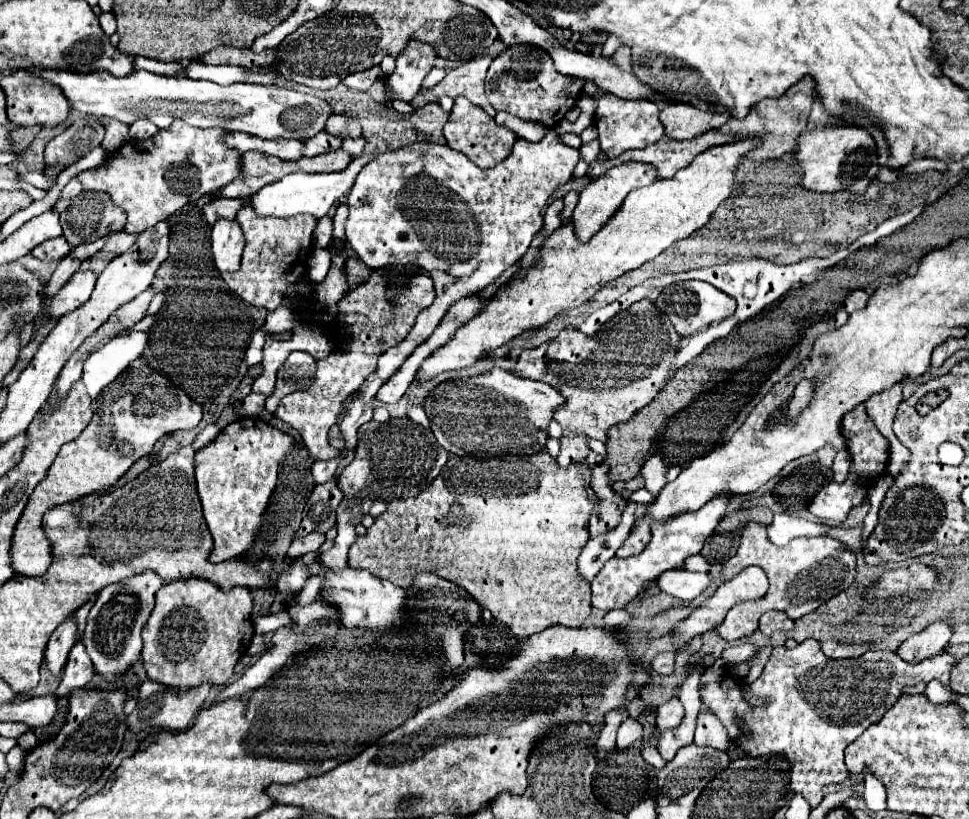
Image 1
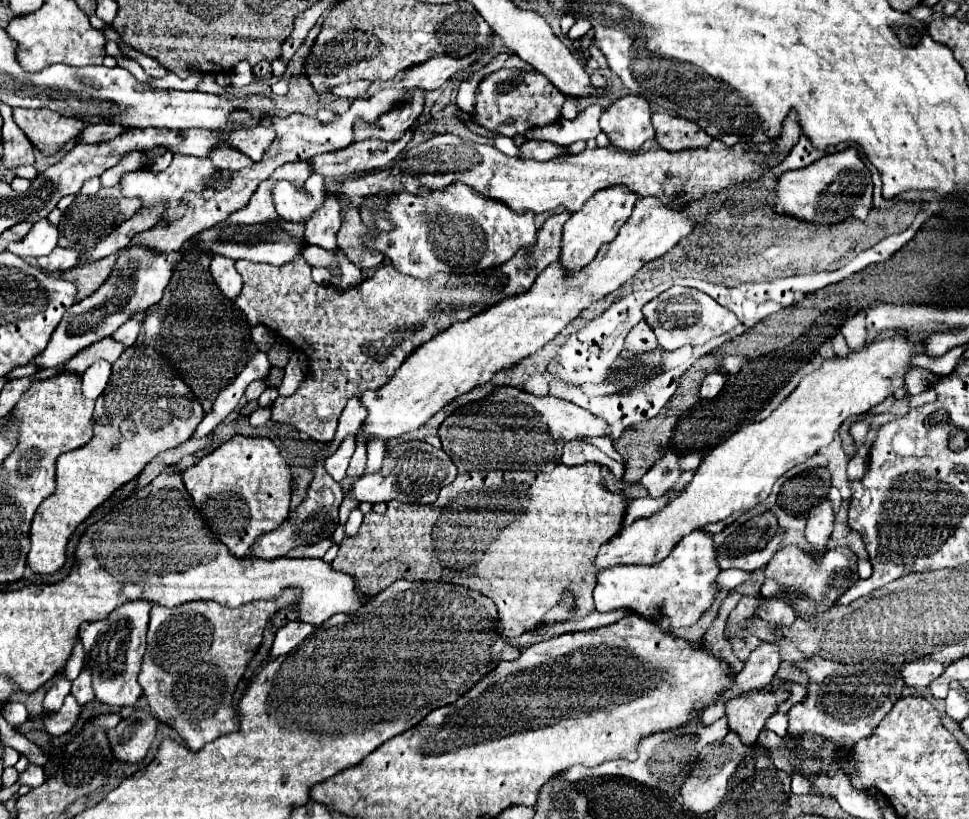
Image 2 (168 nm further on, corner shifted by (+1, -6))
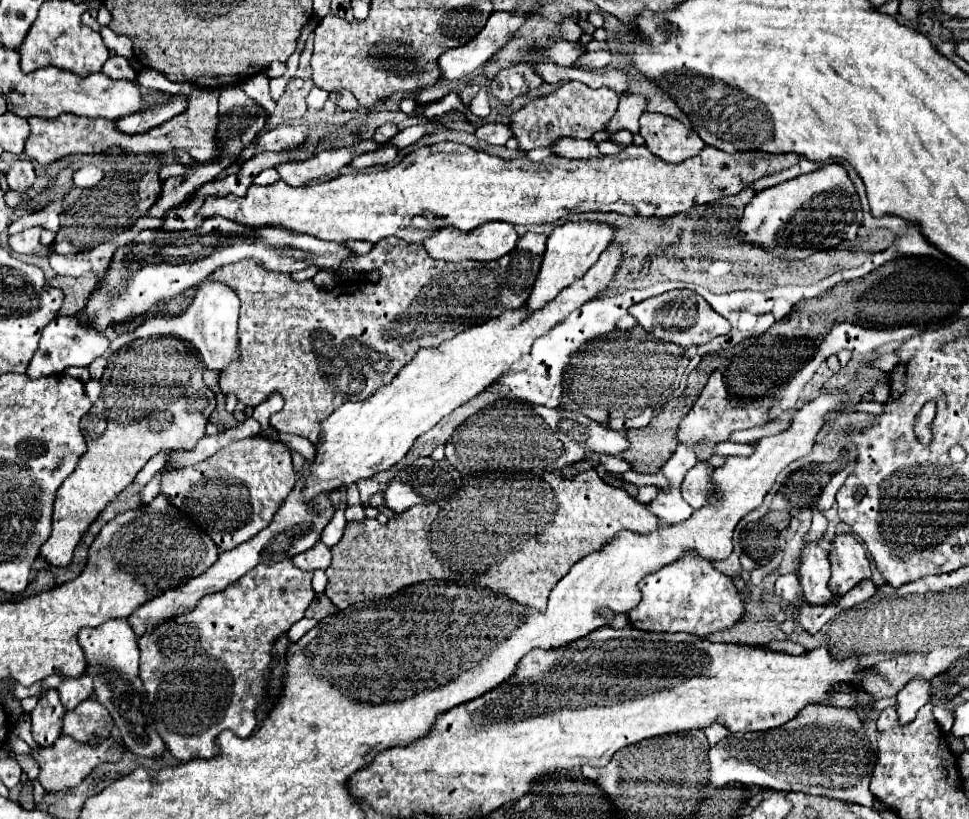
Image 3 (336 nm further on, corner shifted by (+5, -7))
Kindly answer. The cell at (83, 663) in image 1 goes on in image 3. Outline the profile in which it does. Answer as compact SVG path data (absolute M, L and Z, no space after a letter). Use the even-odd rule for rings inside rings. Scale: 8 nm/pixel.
M80 677L80 679L64 679L56 691L60 693L60 701L66 711L76 709L78 703L86 701L92 695L92 679L90 677Z

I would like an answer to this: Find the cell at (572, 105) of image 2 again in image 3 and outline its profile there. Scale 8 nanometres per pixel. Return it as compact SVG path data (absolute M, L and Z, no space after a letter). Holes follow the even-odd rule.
M486 123L476 129L476 137L490 145L504 145L512 137L512 131L508 125L502 123Z

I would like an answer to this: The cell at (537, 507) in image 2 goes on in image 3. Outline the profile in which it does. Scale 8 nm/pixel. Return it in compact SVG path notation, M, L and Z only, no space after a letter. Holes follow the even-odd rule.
M588 469L574 479L554 473L542 479L520 479L514 475L490 479L482 471L470 473L462 477L462 487L450 501L416 505L390 519L388 525L380 525L376 519L348 523L344 537L336 547L332 547L332 565L326 569L326 595L338 609L346 609L358 601L390 597L396 591L426 579L462 579L490 587L496 593L506 593L510 599L522 605L544 609L552 587L570 571L576 561L584 559L592 551L598 551L604 543L610 543L622 529L648 535L658 527L658 519L646 509L646 505L632 499L624 489L604 483L594 469ZM530 529L536 529L536 537L530 535ZM484 561L498 563L484 571Z

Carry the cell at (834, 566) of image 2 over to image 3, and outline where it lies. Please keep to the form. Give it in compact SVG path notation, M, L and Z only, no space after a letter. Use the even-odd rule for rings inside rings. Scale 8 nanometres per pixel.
M840 533L834 537L828 557L832 565L830 589L838 595L848 593L872 575L864 547L850 533Z

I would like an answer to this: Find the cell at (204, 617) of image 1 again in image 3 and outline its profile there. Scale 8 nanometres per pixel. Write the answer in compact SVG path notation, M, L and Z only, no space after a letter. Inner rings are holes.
M290 559L260 563L226 591L202 597L196 611L162 623L152 635L144 635L138 641L142 653L140 679L148 693L156 731L178 761L186 763L196 757L216 757L220 753L216 739L224 729L234 731L242 739L252 735L256 729L256 709L268 695L272 647L282 633L288 633L288 629L304 617L314 595L312 573L298 569Z

